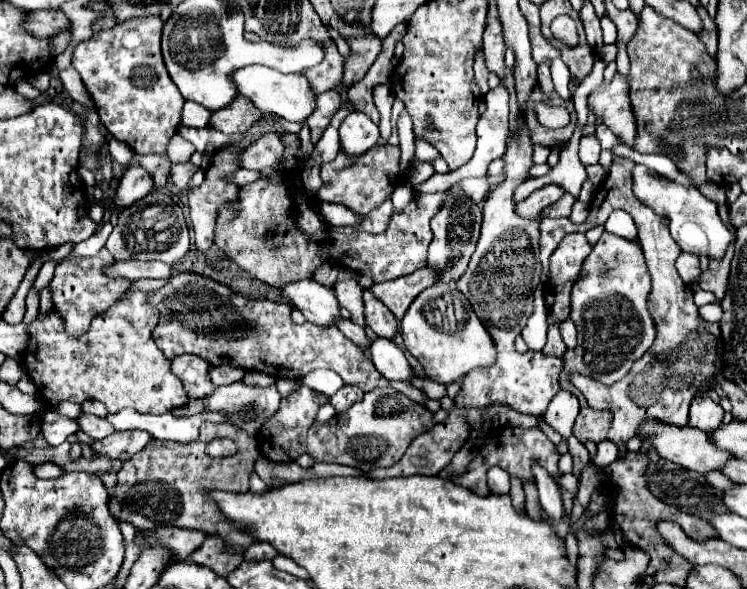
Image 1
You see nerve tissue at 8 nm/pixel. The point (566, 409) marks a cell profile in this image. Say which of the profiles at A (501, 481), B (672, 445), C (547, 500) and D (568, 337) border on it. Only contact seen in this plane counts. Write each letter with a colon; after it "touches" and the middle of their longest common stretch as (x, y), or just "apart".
A: apart
B: apart
C: apart
D: apart

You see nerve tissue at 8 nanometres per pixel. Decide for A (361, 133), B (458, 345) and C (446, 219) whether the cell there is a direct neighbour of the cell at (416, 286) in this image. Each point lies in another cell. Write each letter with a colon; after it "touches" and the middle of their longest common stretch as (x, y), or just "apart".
A: apart
B: touches (414, 299)
C: touches (438, 270)

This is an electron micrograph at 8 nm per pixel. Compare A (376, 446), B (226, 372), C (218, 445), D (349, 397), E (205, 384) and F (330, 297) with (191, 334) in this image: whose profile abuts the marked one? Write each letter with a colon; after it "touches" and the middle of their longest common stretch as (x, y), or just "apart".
A: touches (396, 391)
B: touches (231, 366)
C: apart
D: touches (355, 386)
E: touches (194, 355)
F: touches (321, 326)

